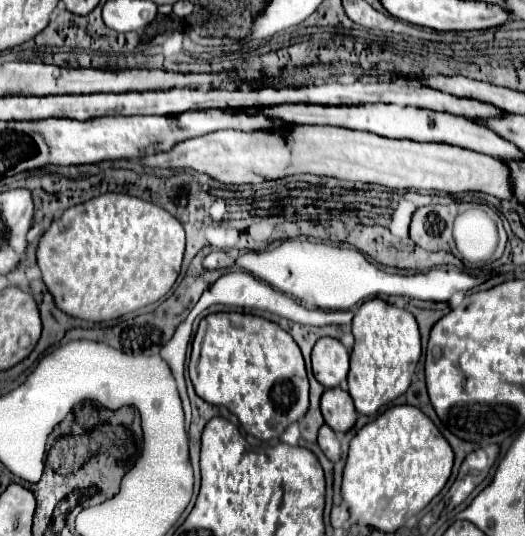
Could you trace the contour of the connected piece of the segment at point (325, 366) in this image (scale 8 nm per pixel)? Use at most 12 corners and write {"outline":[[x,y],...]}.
{"outline":[[333,337],[313,351],[313,375],[337,387],[349,373],[349,351]]}

